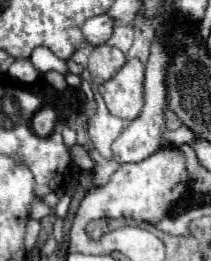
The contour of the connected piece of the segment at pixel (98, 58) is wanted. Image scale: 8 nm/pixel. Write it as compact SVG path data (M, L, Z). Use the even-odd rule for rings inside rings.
M102 44L102 46L96 46L94 52L90 54L88 72L94 80L94 84L104 84L116 76L116 72L124 66L124 62L126 62L126 58L118 48Z

